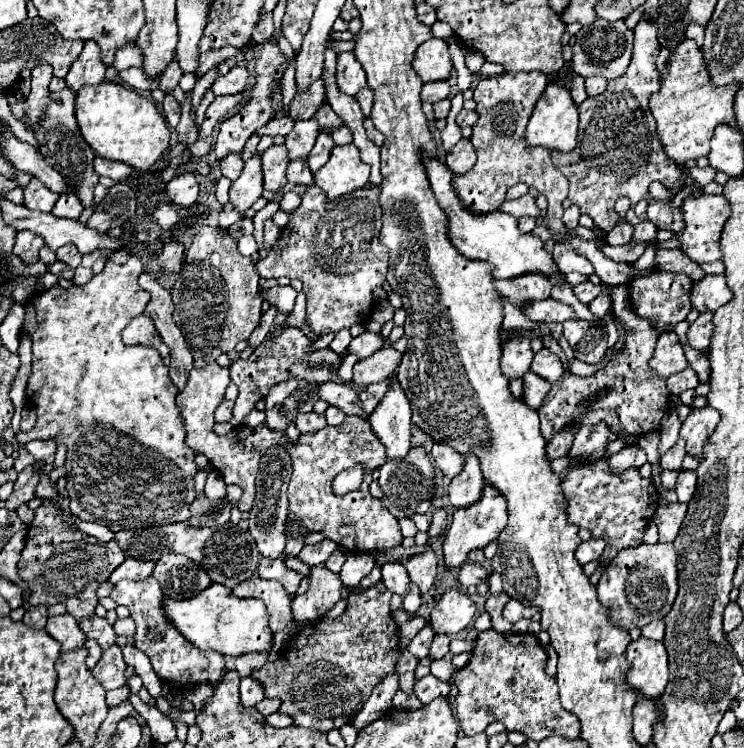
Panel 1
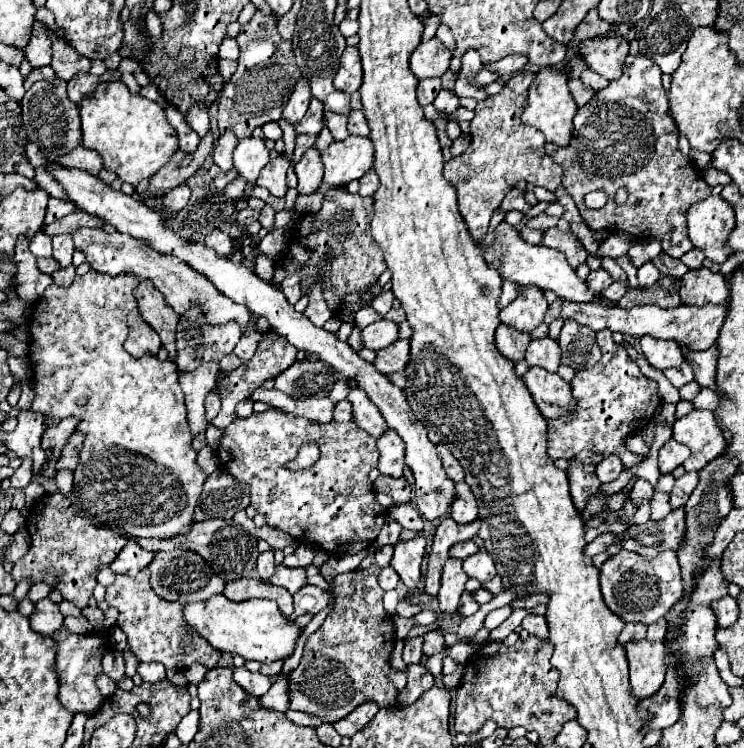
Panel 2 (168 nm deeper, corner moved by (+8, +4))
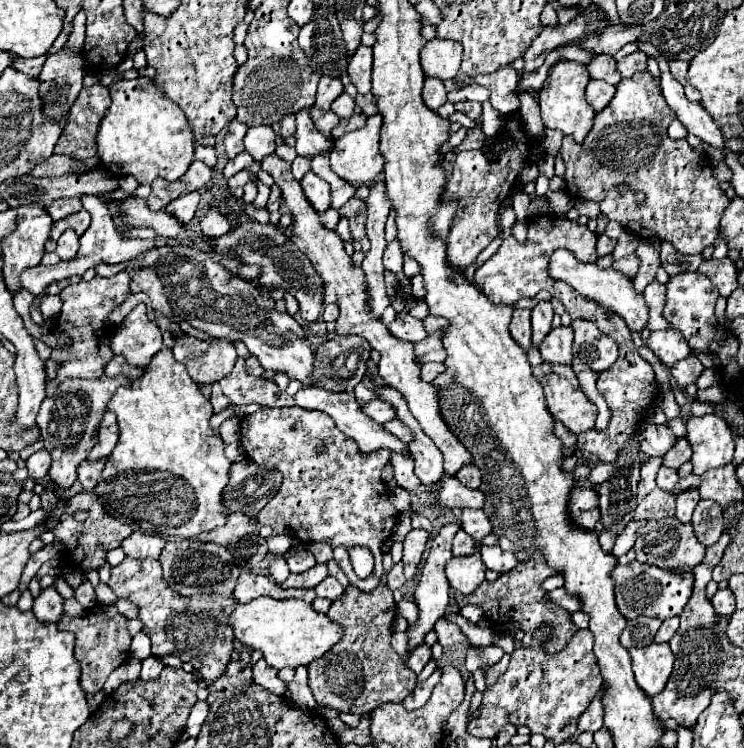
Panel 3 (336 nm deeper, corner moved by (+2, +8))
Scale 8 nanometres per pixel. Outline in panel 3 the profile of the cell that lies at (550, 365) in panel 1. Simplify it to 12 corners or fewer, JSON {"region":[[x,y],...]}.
{"region":[[556,327],[540,343],[546,363],[572,361],[572,329]]}

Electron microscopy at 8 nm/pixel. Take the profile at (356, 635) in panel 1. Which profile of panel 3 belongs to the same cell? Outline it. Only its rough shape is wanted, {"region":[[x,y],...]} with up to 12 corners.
{"region":[[348,585],[328,617],[342,639],[308,667],[320,707],[364,715],[416,687],[390,645],[386,585]]}

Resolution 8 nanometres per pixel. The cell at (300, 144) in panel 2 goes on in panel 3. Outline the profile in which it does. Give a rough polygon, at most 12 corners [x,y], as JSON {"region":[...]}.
{"region":[[312,107],[312,121],[318,131],[330,133],[340,119],[332,111]]}

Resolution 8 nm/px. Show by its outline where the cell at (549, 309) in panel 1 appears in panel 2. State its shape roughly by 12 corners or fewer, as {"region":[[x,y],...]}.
{"region":[[562,303],[562,319],[594,331],[716,343],[726,305],[642,305],[624,311]]}

